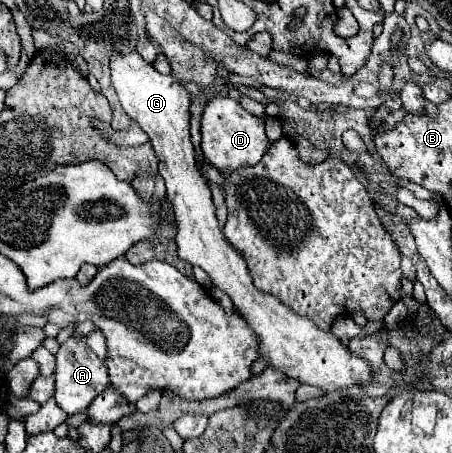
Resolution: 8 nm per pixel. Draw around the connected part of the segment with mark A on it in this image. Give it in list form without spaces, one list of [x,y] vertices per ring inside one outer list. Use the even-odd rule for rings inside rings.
[[[70,337],[66,343],[60,345],[56,353],[56,369],[54,369],[54,383],[56,403],[68,413],[84,411],[106,387],[108,387],[108,373],[104,371],[104,363],[82,343],[82,337]]]

